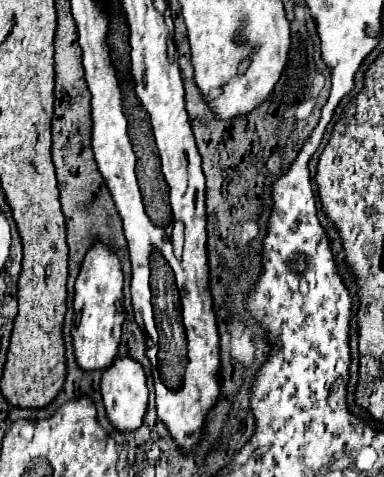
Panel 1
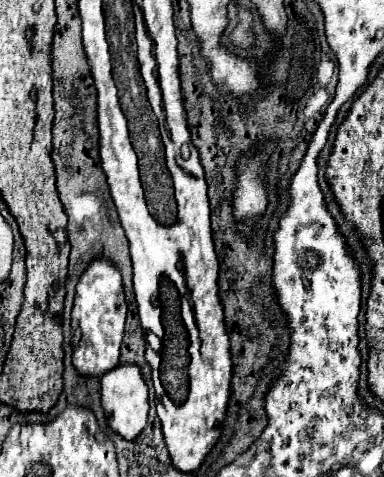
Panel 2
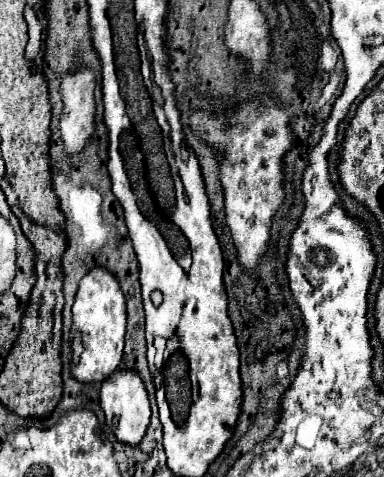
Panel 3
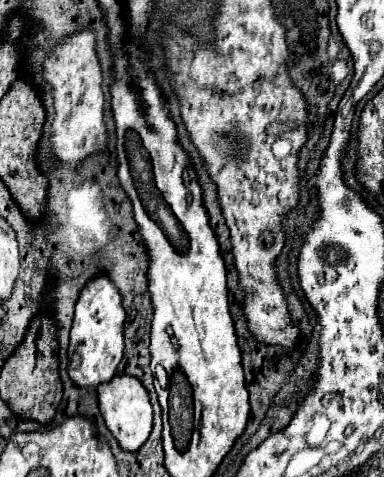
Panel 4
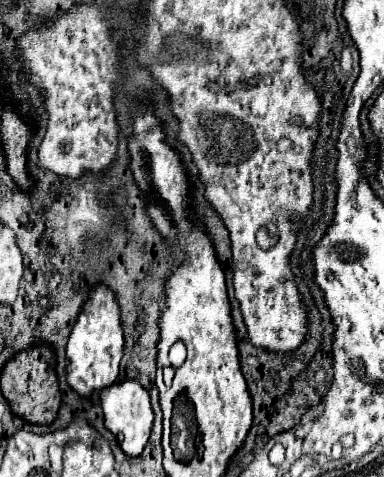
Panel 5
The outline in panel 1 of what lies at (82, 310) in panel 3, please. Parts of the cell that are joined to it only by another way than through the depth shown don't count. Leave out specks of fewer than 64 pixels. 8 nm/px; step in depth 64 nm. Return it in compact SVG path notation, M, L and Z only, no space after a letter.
M94 244L82 262L74 294L74 358L82 370L106 370L118 356L122 336L122 268L114 252L104 244Z

